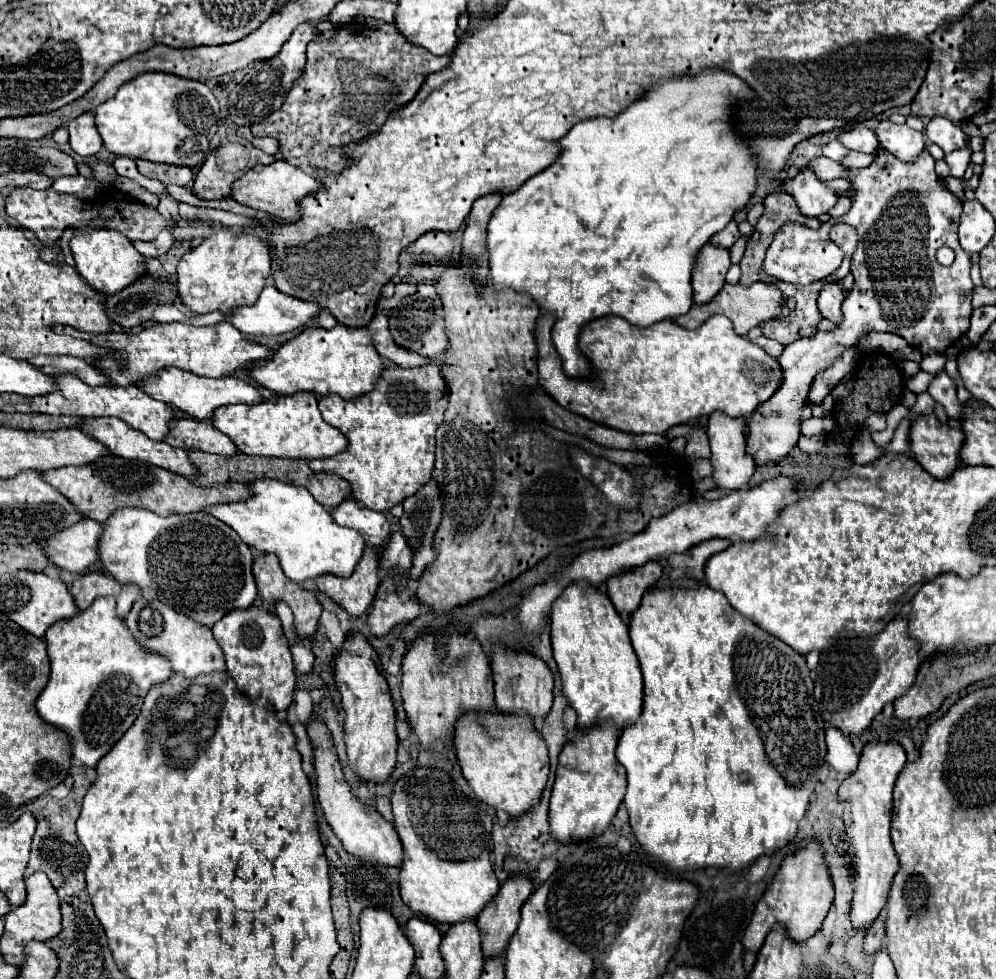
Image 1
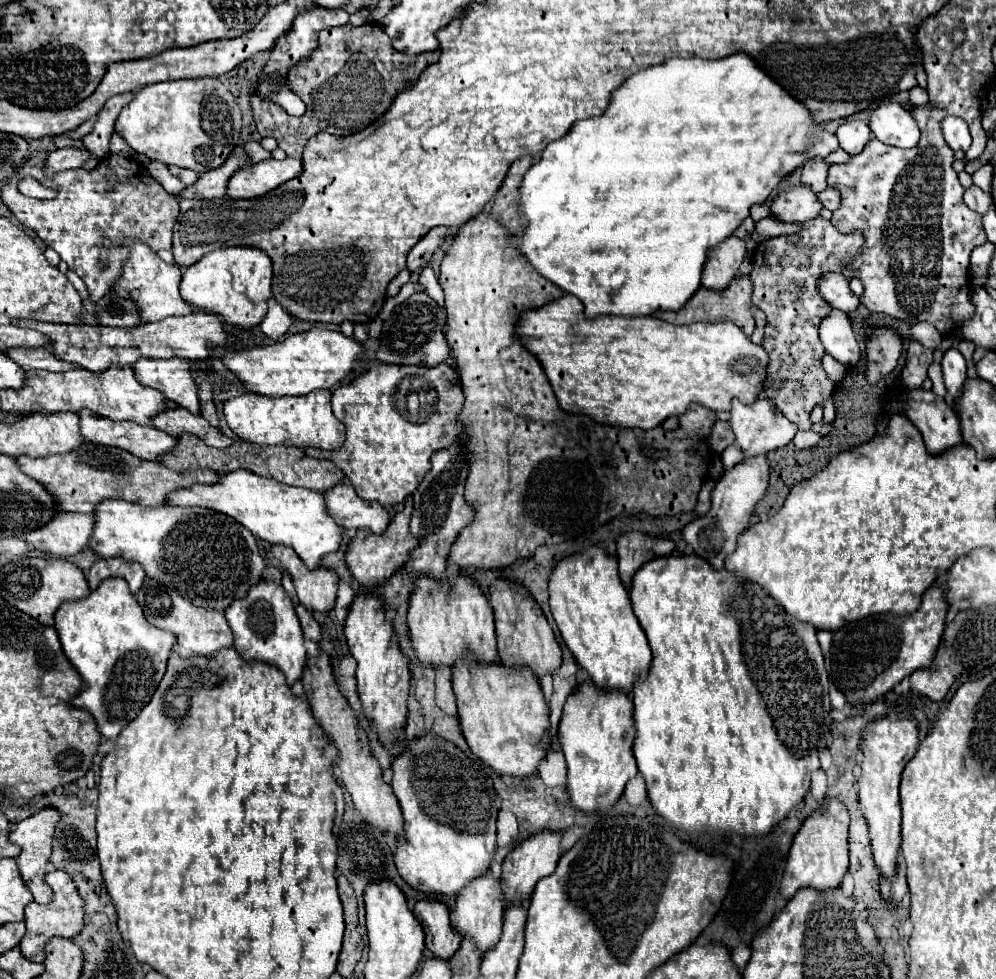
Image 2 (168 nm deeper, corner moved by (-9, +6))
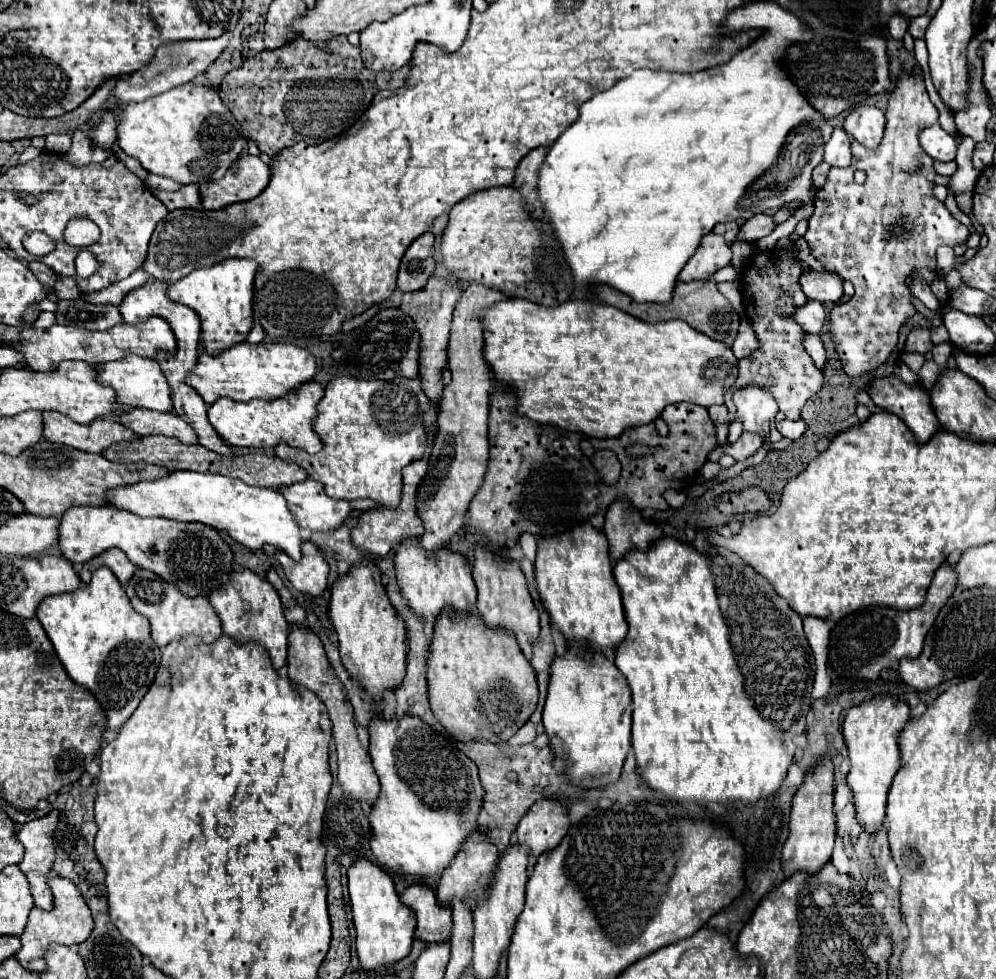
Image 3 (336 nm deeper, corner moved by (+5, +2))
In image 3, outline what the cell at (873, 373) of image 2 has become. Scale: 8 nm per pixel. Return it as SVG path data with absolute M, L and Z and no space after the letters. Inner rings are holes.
M902 73L898 85L888 101L888 129L884 141L878 149L870 151L858 141L852 141L852 165L846 169L830 169L824 187L816 191L814 197L814 215L810 217L810 227L804 239L810 245L810 253L824 263L826 271L840 275L844 281L850 281L856 289L848 303L840 303L830 313L830 331L836 337L838 353L842 357L844 373L850 379L862 377L876 371L886 363L894 345L898 343L898 329L908 317L914 317L918 311L914 307L916 297L910 291L910 277L920 277L928 285L936 279L936 251L938 247L956 247L962 245L970 231L962 225L948 207L934 197L934 159L922 149L918 135L922 129L938 123L938 109L932 105L924 79L914 77L912 73ZM854 171L866 171L866 181L862 185L854 183Z

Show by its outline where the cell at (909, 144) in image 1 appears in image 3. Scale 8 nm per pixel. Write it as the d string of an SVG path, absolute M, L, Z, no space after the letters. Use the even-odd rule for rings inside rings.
M874 105L868 107L856 107L844 121L844 129L848 135L858 139L864 147L876 149L882 141L884 129L886 129L886 117L884 111L880 111Z

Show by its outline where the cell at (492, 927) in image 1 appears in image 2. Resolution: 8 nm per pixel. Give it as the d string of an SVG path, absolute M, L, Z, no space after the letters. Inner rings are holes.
M540 831L536 835L530 835L528 839L520 841L520 845L512 853L508 853L508 857L502 863L502 891L504 891L508 903L512 903L514 899L522 899L522 901L530 899L530 895L534 891L534 885L542 877L550 875L556 869L556 863L562 855L560 841L562 841L562 833Z

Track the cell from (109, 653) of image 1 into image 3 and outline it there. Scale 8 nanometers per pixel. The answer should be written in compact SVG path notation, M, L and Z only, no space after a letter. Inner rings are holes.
M100 567L92 573L92 581L88 585L80 585L78 591L62 593L46 597L36 611L38 621L42 623L48 639L52 641L58 659L62 661L70 679L82 687L86 687L106 711L106 729L118 729L138 707L144 693L154 681L156 669L160 665L160 647L154 645L150 637L150 623L146 617L138 615L130 599L126 597L122 585L114 577L114 573L106 567Z

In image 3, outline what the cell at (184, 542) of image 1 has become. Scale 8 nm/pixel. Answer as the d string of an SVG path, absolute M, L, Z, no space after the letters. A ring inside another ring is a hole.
M114 505L104 507L74 507L60 517L60 541L64 557L72 563L84 563L92 557L118 547L128 559L140 569L152 571L164 581L176 585L182 595L196 597L210 593L226 581L230 581L230 571L234 571L234 553L230 545L222 539L220 531L202 523L180 523L162 517L138 517L130 511L116 509Z

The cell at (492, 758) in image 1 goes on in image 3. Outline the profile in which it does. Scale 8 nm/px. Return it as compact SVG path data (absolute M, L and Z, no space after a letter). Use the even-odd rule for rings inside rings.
M444 613L438 617L434 625L434 639L430 645L430 659L428 659L428 695L432 713L438 723L458 741L508 741L520 725L528 721L534 713L538 703L538 685L532 665L522 655L516 639L506 631L492 631L488 629L478 615L462 617L456 613Z

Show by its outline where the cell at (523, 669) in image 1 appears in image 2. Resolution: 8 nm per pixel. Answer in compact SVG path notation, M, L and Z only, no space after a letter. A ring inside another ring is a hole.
M496 579L490 585L490 605L496 619L496 637L498 637L498 655L508 667L528 667L538 677L552 673L560 667L562 651L554 637L552 627L548 625L540 605L528 593L526 587L516 585L508 579Z

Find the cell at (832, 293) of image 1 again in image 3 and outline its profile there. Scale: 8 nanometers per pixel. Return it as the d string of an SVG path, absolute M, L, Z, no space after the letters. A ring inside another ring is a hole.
M806 271L800 277L800 285L808 299L816 299L822 303L838 303L842 299L842 279L830 271Z

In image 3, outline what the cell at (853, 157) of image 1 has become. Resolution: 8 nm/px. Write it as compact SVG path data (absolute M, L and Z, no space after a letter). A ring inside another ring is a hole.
M823 161L813 170L812 181L817 189L824 185L830 169L831 169L830 165Z

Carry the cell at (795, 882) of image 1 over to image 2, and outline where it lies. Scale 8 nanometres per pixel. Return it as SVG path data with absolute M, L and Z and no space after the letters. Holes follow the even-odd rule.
M830 799L824 805L820 805L816 811L812 811L800 831L796 833L790 855L786 861L784 877L780 883L780 893L784 899L792 899L792 895L802 887L814 887L818 891L828 891L840 885L844 873L849 868L849 844L848 829L850 817L844 803L838 799Z

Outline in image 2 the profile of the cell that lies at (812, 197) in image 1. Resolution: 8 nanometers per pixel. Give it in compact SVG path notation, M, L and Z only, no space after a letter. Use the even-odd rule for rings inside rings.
M804 185L782 191L770 205L770 215L784 223L806 223L818 217L820 211L822 205L818 203L816 195Z

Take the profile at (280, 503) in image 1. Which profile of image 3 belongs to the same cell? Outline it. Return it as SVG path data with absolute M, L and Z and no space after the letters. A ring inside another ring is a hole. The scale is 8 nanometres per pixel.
M172 471L158 481L140 481L136 485L118 487L108 493L108 501L118 509L132 511L140 517L166 517L176 521L198 521L216 529L224 529L234 541L256 551L262 545L274 545L286 551L294 561L302 557L302 543L306 541L296 517L290 513L286 499L276 489L252 487L244 481L196 473L196 471Z

